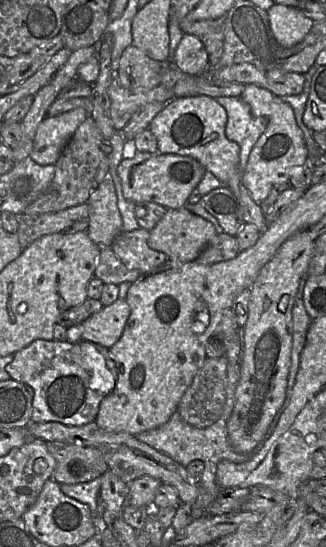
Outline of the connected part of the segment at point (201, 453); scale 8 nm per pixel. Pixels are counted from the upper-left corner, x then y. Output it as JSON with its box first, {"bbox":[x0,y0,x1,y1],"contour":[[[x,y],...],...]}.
{"bbox":[137,353,251,519],"contour":[[[240,353],[236,362],[228,363],[227,377],[226,377],[226,401],[223,412],[220,418],[212,425],[206,428],[197,428],[186,423],[176,411],[172,414],[170,419],[163,425],[141,432],[137,435],[138,440],[150,445],[156,450],[168,455],[176,462],[186,466],[191,461],[200,459],[204,462],[204,471],[199,480],[200,493],[197,501],[191,507],[191,515],[193,519],[203,516],[204,509],[212,501],[216,500],[222,493],[229,494],[232,490],[222,491],[216,482],[217,465],[221,460],[227,460],[234,463],[243,463],[248,460],[251,454],[237,453],[229,443],[227,421],[231,416],[235,402],[235,390],[240,378]]]}

